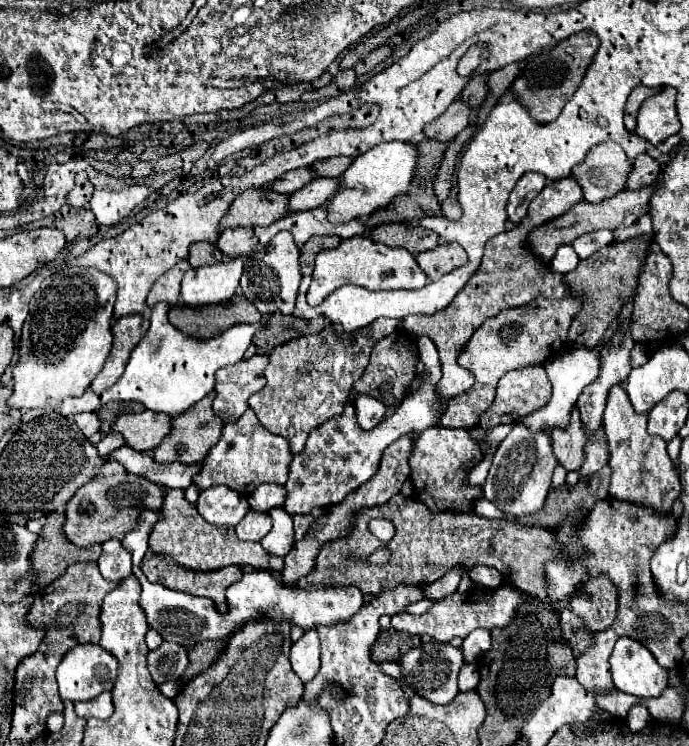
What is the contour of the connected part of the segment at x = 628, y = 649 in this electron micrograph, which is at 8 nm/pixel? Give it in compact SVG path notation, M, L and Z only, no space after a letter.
M619 637L611 653L611 675L619 691L635 697L659 697L669 685L669 673L639 641Z

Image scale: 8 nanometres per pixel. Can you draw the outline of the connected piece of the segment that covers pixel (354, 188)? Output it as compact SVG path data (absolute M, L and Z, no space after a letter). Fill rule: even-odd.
M389 141L389 143L379 143L367 153L359 155L351 167L345 171L345 175L339 177L341 189L337 191L335 197L327 201L327 211L329 211L329 221L335 225L347 223L357 217L371 215L373 211L385 207L393 197L403 195L409 191L409 185L415 175L417 167L417 147L407 141Z

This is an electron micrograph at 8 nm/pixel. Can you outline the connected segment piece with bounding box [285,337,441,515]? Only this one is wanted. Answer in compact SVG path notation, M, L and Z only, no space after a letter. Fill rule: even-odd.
M419 337L417 341L419 347L419 359L423 363L423 385L419 391L411 393L409 397L405 397L401 403L405 403L405 407L399 405L397 413L393 417L389 417L387 421L379 423L377 427L373 427L371 431L363 431L357 423L355 423L355 409L351 409L351 401L347 403L345 411L341 417L331 419L327 423L323 423L319 429L311 431L305 451L295 455L289 467L289 479L285 483L287 487L287 501L285 501L285 511L289 515L305 515L315 507L329 507L335 505L339 501L343 501L343 497L347 493L353 493L355 489L359 489L365 481L369 481L377 469L379 469L379 461L381 461L381 453L387 445L391 445L395 439L399 439L401 435L407 433L421 433L425 429L429 429L431 425L437 425L437 407L435 401L435 385L441 379L441 363L439 363L439 353L435 343L429 337Z

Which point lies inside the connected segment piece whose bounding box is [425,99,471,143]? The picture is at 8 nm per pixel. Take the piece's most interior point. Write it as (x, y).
(456, 118)

